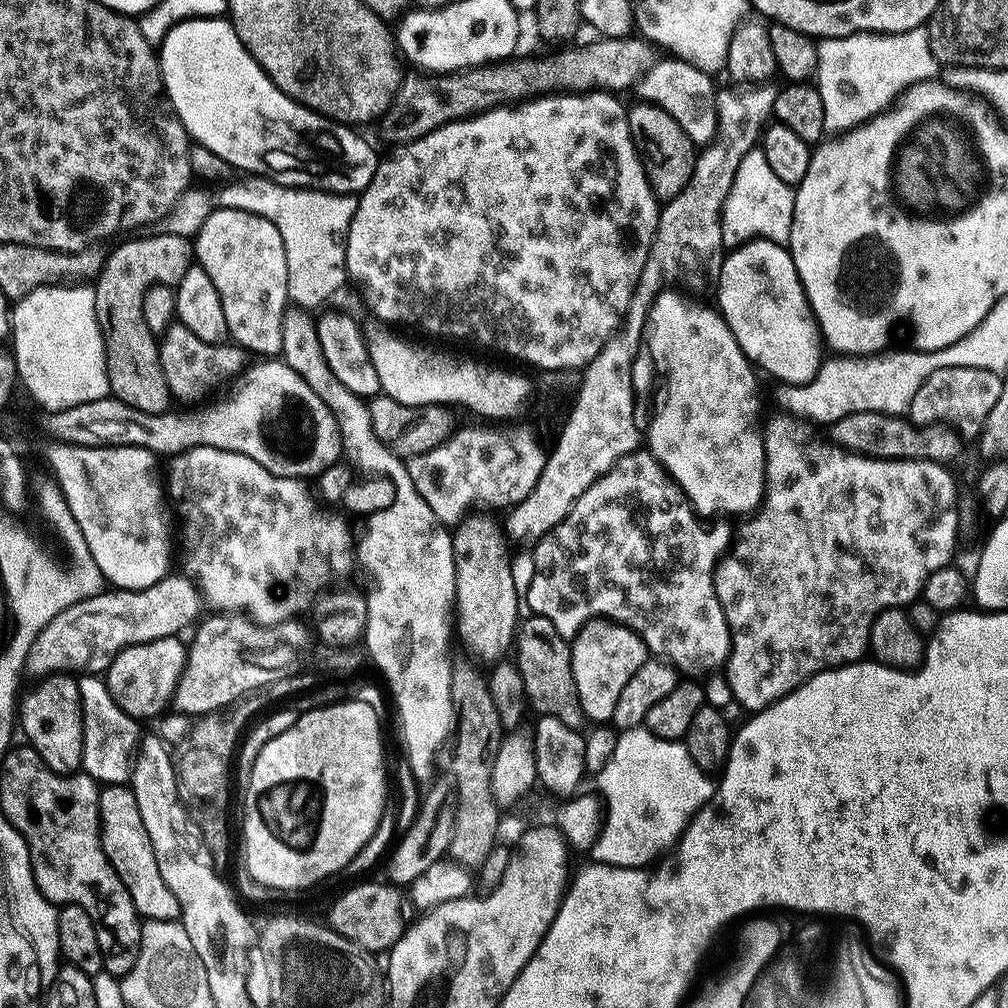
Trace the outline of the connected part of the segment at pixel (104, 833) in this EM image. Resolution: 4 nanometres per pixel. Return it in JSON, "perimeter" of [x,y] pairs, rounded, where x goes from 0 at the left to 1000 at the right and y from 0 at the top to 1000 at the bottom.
{"perimeter":[[[108,778],[99,783],[99,834],[109,859],[121,871],[121,879],[129,883],[133,891],[135,905],[143,913],[178,913],[177,891],[169,884],[169,879],[161,872],[157,863],[157,851],[153,851],[153,839],[149,839],[149,827],[141,816],[141,807],[137,804],[137,792],[133,792],[130,781],[124,778]]]}

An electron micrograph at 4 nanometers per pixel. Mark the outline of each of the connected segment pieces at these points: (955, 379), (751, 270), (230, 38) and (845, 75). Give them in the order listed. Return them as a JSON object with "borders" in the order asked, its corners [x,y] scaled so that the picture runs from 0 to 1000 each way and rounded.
{"borders":[[[[938,363],[935,367],[927,367],[927,371],[911,383],[911,391],[907,391],[907,399],[903,399],[901,404],[900,416],[906,421],[943,421],[953,434],[971,434],[997,380],[993,370],[970,367],[966,363]]],[[[751,236],[727,245],[719,253],[708,289],[714,313],[755,370],[763,369],[780,381],[799,381],[808,375],[815,360],[813,323],[779,243]]],[[[188,19],[173,25],[157,45],[157,59],[159,75],[163,78],[163,94],[171,102],[175,116],[181,121],[188,136],[195,144],[212,149],[212,153],[216,153],[216,157],[223,159],[235,172],[262,175],[274,183],[281,183],[283,187],[308,187],[318,190],[336,190],[338,192],[356,192],[365,184],[367,177],[371,177],[371,169],[375,162],[375,154],[373,155],[372,149],[359,136],[352,135],[349,132],[352,130],[346,124],[336,123],[334,119],[326,119],[324,115],[315,113],[305,107],[303,103],[298,103],[294,99],[289,99],[284,93],[280,93],[280,89],[276,89],[276,85],[272,85],[272,81],[262,72],[261,65],[248,55],[244,46],[240,46],[236,34],[230,29],[229,19]]],[[[917,26],[898,32],[848,32],[845,36],[826,36],[814,39],[810,49],[812,65],[809,78],[817,75],[817,87],[825,87],[825,95],[833,95],[833,115],[837,115],[837,123],[841,123],[844,127],[858,123],[877,110],[904,83],[930,78],[935,67],[923,50],[923,38],[920,27]]]]}

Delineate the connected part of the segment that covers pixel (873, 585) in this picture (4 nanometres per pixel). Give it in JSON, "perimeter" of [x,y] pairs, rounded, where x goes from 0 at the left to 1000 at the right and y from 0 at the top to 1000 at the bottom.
{"perimeter":[[[774,411],[778,413],[770,413],[766,418],[757,422],[758,426],[758,449],[760,450],[760,491],[749,510],[743,511],[737,517],[738,521],[734,525],[729,525],[728,535],[724,541],[724,547],[715,552],[713,560],[710,561],[710,592],[716,601],[716,605],[720,609],[720,617],[722,623],[726,626],[726,642],[722,649],[722,658],[720,660],[720,672],[722,674],[723,683],[726,686],[726,693],[730,698],[734,697],[736,701],[743,702],[743,707],[749,708],[755,706],[760,700],[764,700],[768,696],[772,696],[780,688],[784,688],[792,681],[796,681],[803,675],[809,667],[816,667],[818,663],[831,663],[834,659],[850,658],[862,646],[862,635],[864,633],[864,621],[868,614],[871,613],[873,607],[879,606],[881,603],[894,603],[905,598],[916,588],[919,577],[923,573],[923,569],[927,569],[927,565],[935,565],[941,563],[945,559],[944,551],[948,548],[948,524],[953,523],[952,510],[950,507],[950,495],[948,496],[948,480],[944,477],[944,472],[940,469],[941,465],[938,461],[930,460],[928,456],[875,456],[867,452],[855,452],[851,448],[841,448],[834,440],[826,439],[820,432],[813,433],[809,420],[789,413],[787,411]]]}

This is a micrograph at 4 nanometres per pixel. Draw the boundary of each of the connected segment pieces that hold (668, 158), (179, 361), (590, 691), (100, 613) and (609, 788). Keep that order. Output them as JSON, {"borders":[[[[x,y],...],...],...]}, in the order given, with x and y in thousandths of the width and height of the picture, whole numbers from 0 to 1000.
{"borders":[[[[631,101],[631,104],[623,107],[623,124],[625,137],[629,141],[631,152],[652,199],[662,200],[677,192],[681,181],[685,181],[688,173],[692,154],[691,144],[687,142],[681,129],[677,129],[677,125],[673,125],[673,121],[669,121],[669,117],[661,113],[661,109],[651,103],[638,101]]],[[[178,319],[168,321],[167,326],[158,334],[157,340],[161,371],[165,371],[165,383],[171,388],[171,396],[175,399],[184,397],[184,402],[187,403],[209,394],[211,392],[209,389],[217,381],[222,381],[225,377],[233,378],[248,361],[248,350],[237,341],[200,339],[200,335],[195,335],[189,327],[185,327],[185,323]]],[[[592,613],[582,615],[571,630],[566,632],[567,664],[569,679],[573,681],[573,690],[577,696],[579,709],[587,716],[606,715],[609,700],[613,700],[613,691],[621,682],[621,677],[629,673],[633,661],[645,654],[643,642],[628,623],[615,619],[612,615]]],[[[167,569],[153,581],[142,583],[139,586],[104,585],[60,606],[39,627],[38,633],[30,641],[30,647],[24,658],[25,670],[28,673],[34,673],[33,675],[41,675],[63,667],[85,666],[89,669],[101,669],[107,665],[121,644],[161,632],[178,630],[181,624],[188,618],[188,621],[197,612],[196,605],[200,603],[197,584],[193,578],[188,575],[186,570],[178,570]]],[[[638,720],[618,723],[611,731],[605,756],[601,756],[596,766],[589,770],[595,781],[594,789],[601,799],[601,809],[595,830],[586,841],[586,852],[597,857],[608,857],[611,861],[638,861],[646,858],[674,834],[688,810],[705,792],[708,785],[706,773],[703,767],[690,759],[688,752],[685,752],[683,742],[676,735],[658,734]]]]}

